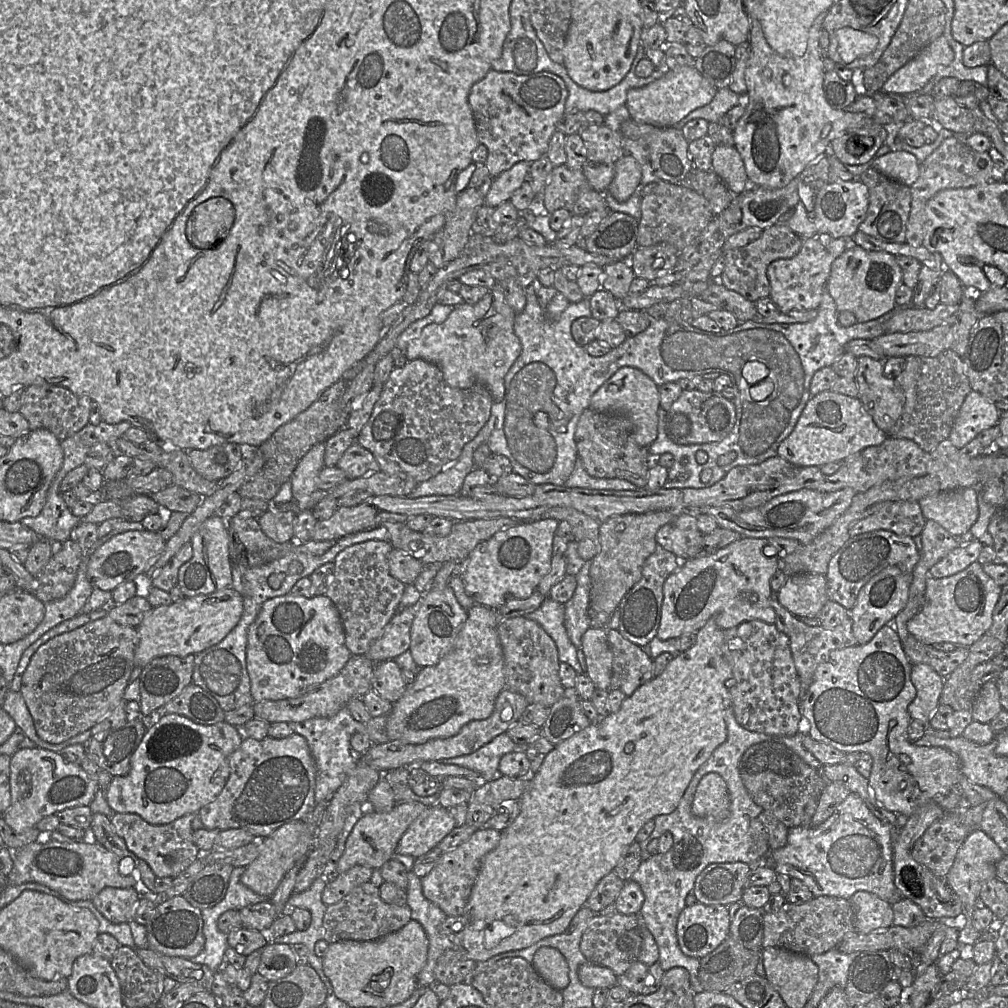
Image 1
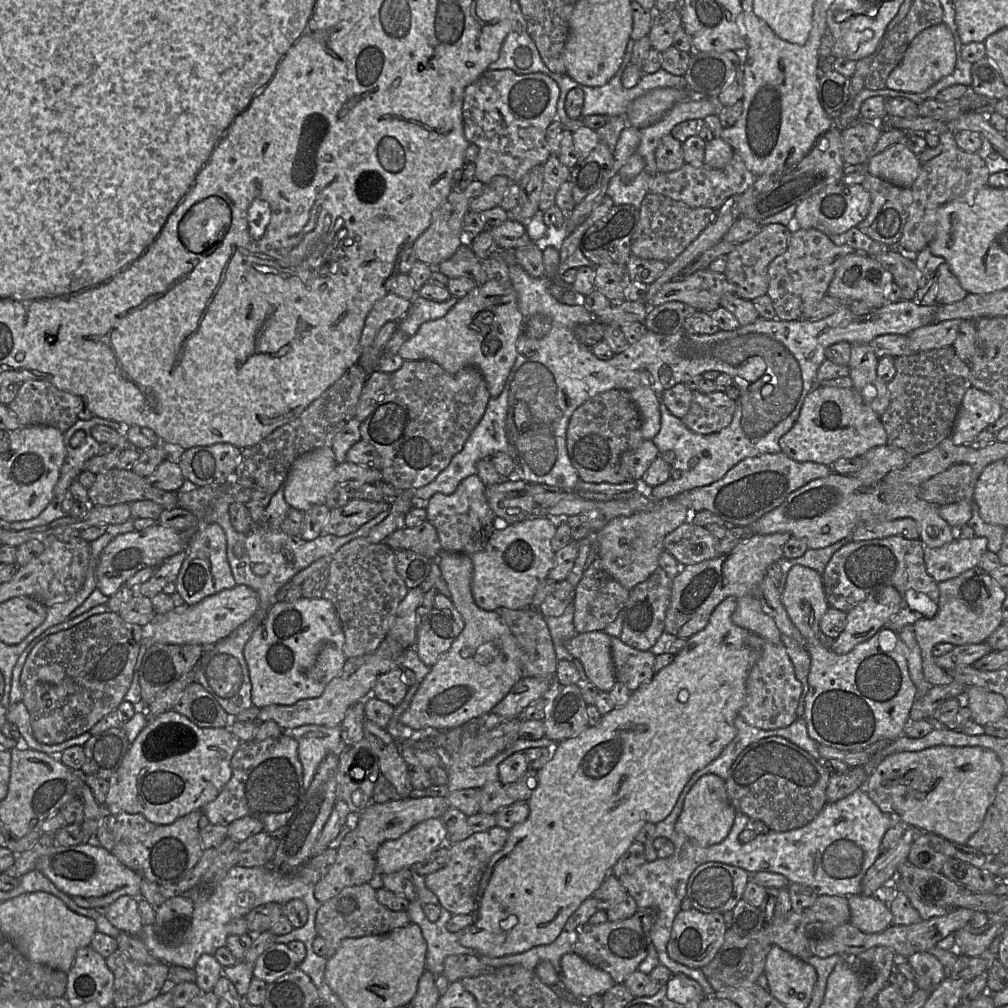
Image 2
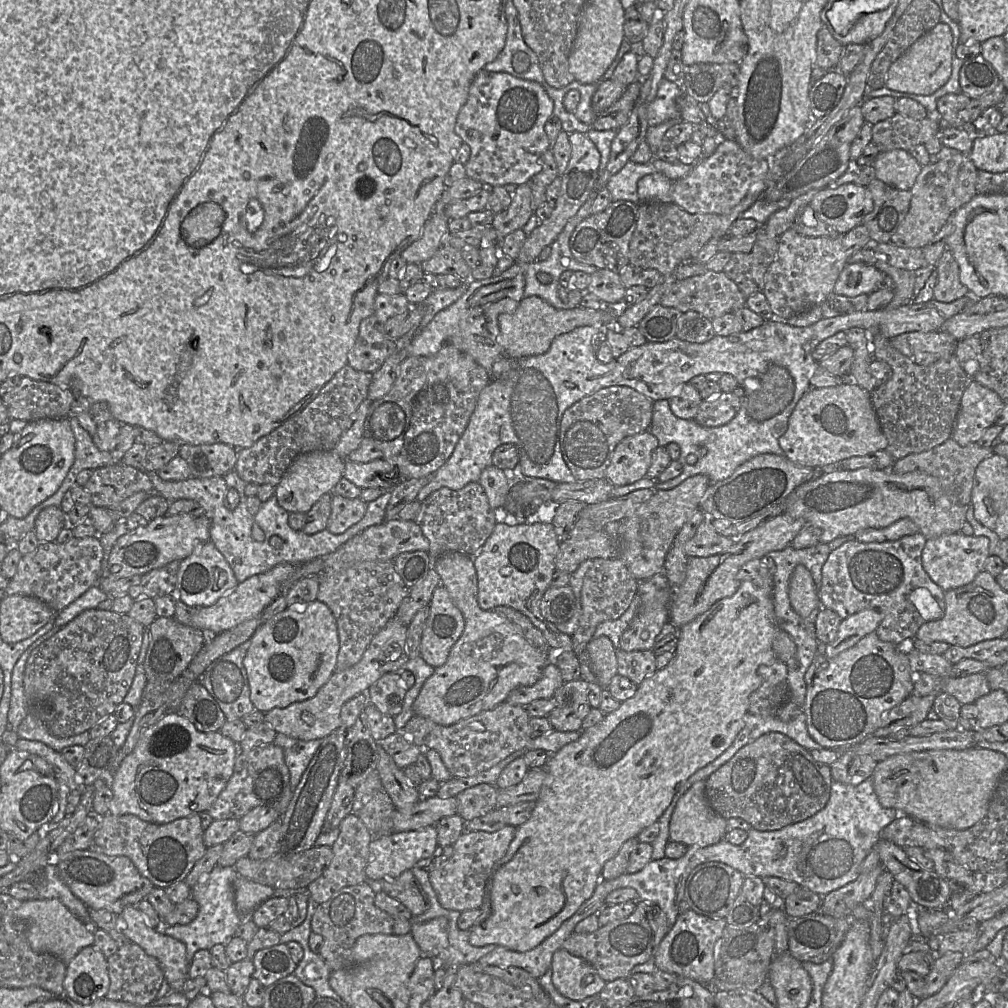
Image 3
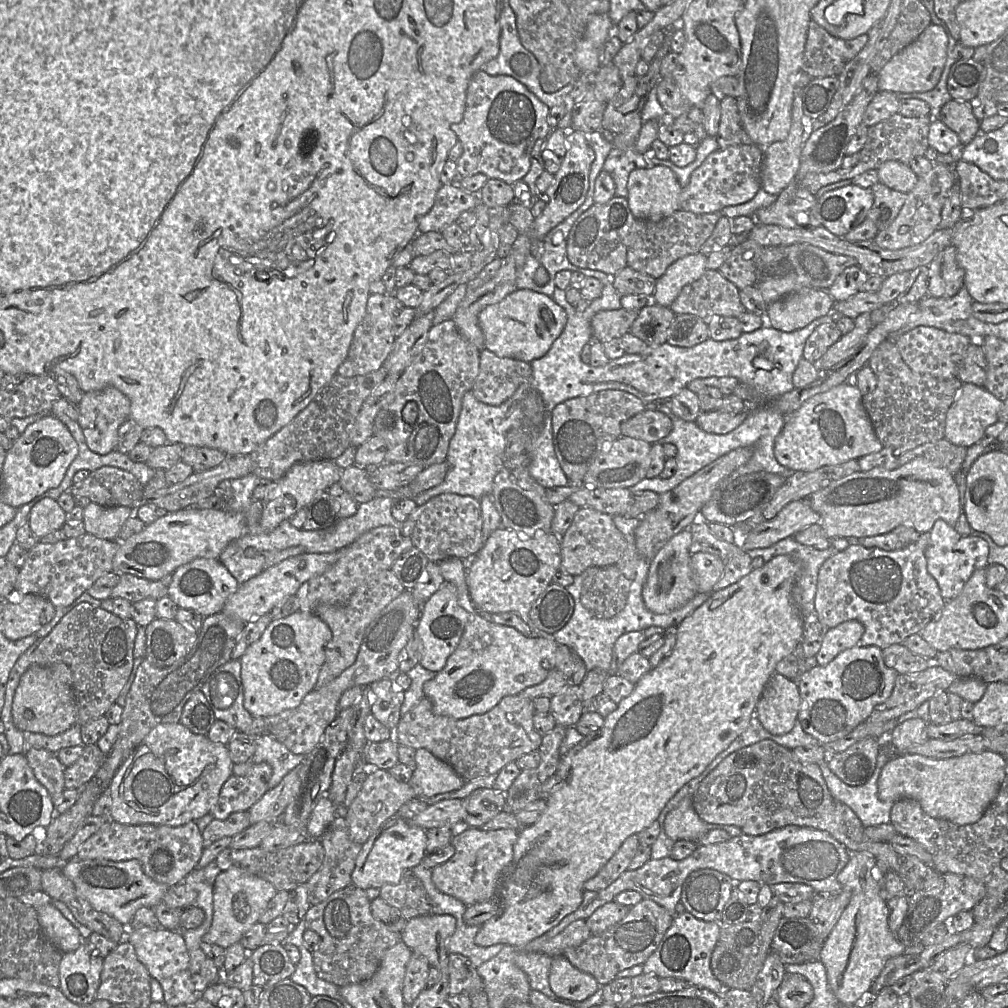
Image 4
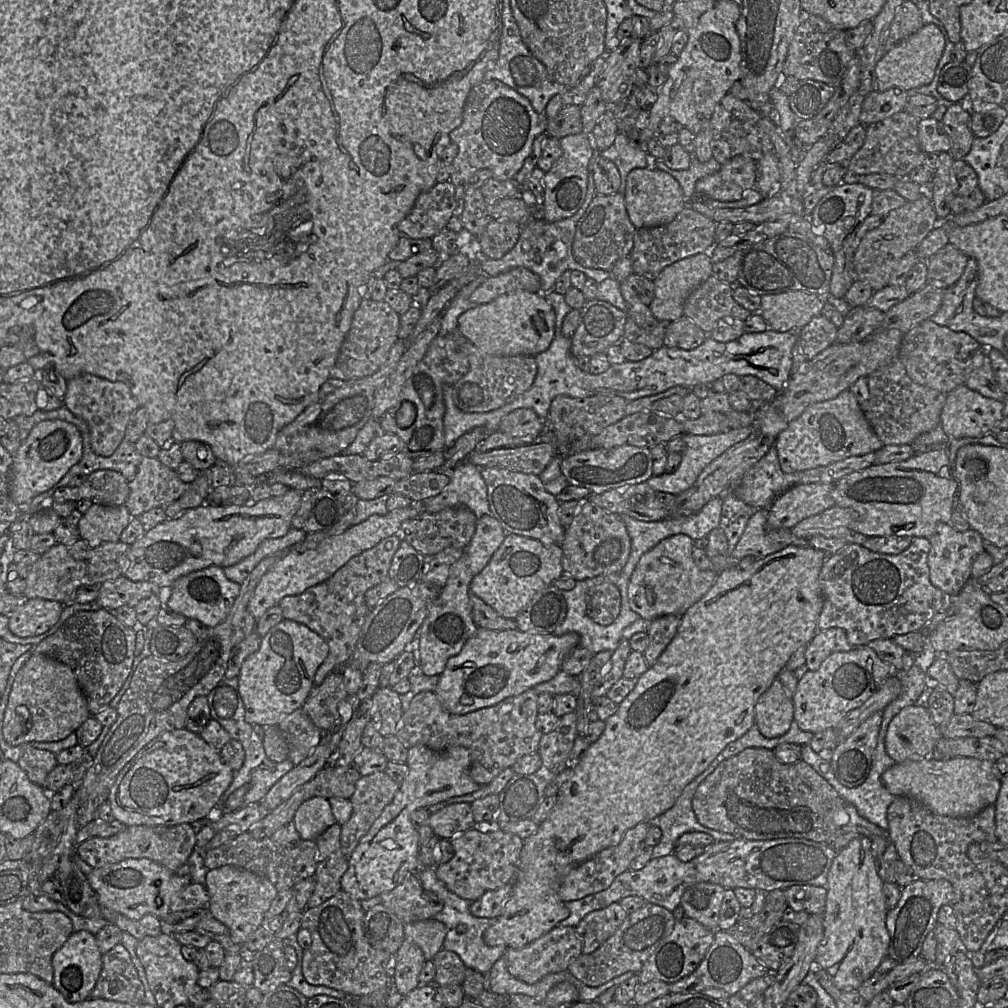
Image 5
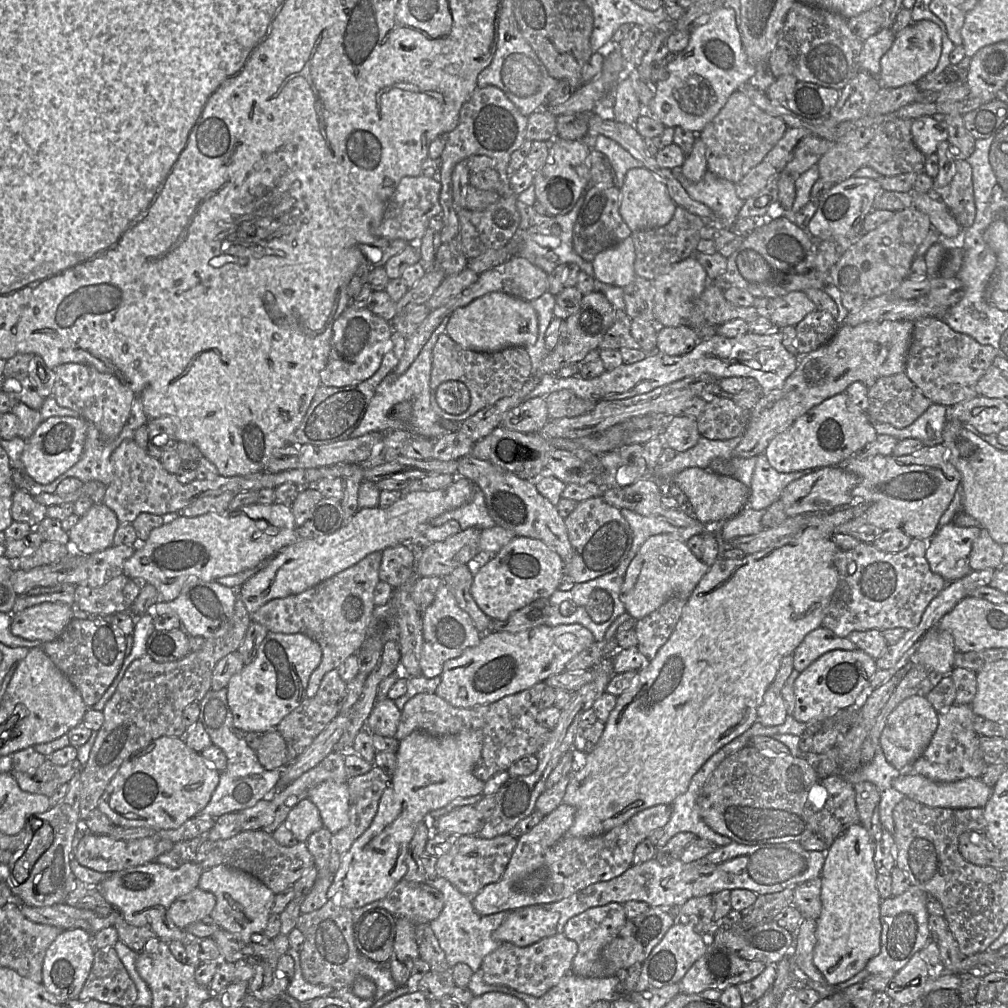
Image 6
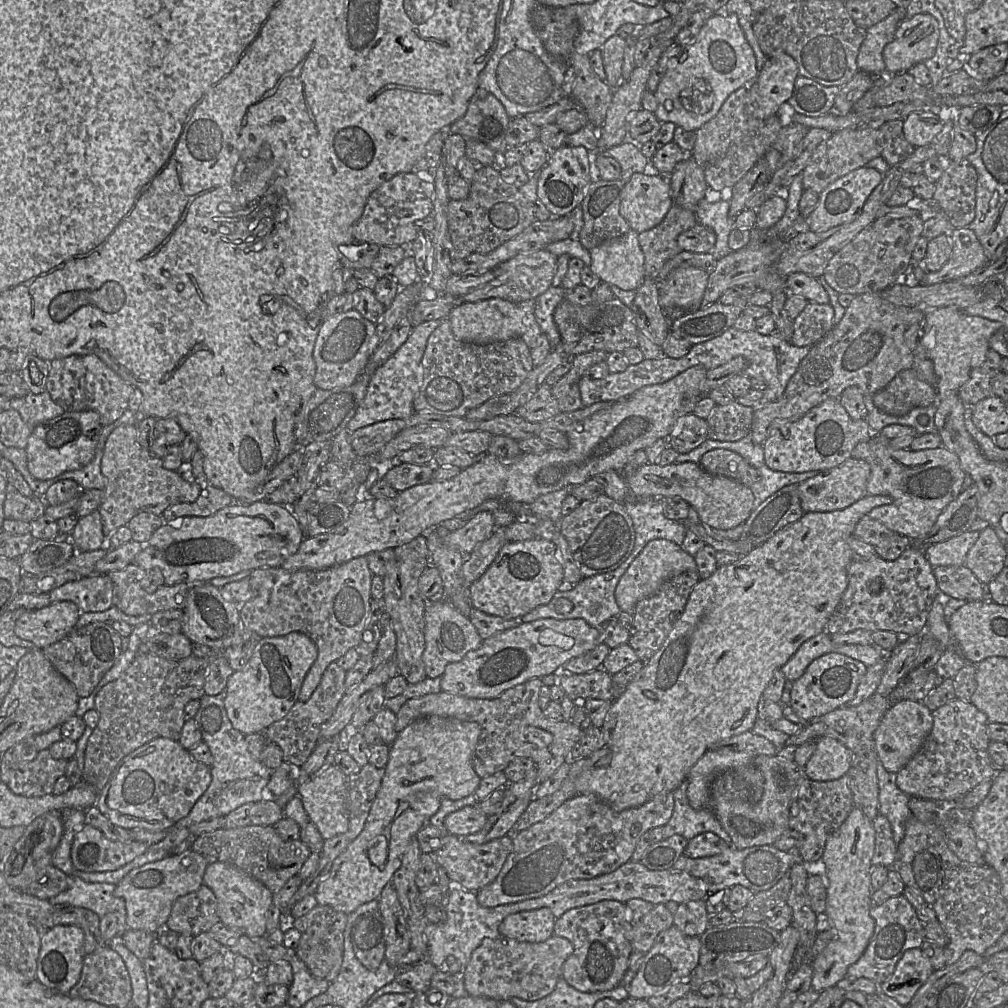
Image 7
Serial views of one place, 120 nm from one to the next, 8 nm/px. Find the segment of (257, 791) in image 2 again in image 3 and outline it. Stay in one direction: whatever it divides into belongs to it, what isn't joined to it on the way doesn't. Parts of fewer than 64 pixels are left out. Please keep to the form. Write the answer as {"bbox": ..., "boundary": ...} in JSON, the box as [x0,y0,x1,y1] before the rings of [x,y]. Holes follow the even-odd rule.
{"bbox":[208,743,293,820],"boundary":[[[271,743],[249,751],[239,750],[234,772],[216,801],[208,809],[208,813],[214,820],[231,818],[240,820],[257,806],[269,806],[282,815],[291,801],[293,790],[282,748]]]}

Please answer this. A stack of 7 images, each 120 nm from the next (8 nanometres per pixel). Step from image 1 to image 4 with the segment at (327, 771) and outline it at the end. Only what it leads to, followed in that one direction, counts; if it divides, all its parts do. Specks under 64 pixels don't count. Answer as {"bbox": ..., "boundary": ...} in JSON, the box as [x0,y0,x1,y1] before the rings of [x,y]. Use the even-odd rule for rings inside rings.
{"bbox":[251,733,305,789],"boundary":[[[264,733],[256,737],[256,750],[251,761],[266,762],[272,767],[272,776],[268,782],[269,789],[272,789],[287,773],[296,768],[305,756],[292,753],[273,735]]]}

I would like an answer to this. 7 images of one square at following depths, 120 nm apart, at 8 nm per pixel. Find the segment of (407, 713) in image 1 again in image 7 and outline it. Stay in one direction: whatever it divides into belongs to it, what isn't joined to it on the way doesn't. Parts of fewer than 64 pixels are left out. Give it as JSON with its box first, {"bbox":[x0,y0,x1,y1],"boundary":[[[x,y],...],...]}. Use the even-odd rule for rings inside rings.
{"bbox":[441,619,602,699],"boundary":[[[539,619],[497,633],[482,641],[476,650],[469,651],[459,662],[449,663],[441,676],[441,689],[455,695],[477,699],[493,699],[506,690],[533,678],[563,672],[563,666],[571,659],[579,657],[602,642],[602,633],[583,619],[557,620]]]}

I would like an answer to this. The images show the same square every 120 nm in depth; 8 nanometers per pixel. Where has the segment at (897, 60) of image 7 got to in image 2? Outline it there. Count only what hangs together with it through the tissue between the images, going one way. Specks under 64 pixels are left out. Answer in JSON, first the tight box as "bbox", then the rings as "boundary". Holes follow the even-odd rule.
{"bbox":[886,24,956,93],"boundary":[[[944,24],[929,27],[920,32],[909,44],[902,61],[889,74],[886,88],[895,91],[922,93],[954,71],[956,51],[954,37]]]}

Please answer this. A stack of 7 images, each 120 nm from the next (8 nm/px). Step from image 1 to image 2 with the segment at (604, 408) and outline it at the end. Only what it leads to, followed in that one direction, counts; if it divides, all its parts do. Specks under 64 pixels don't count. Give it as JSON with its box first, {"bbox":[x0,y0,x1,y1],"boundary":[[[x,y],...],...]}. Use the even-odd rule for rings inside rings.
{"bbox":[629,388,660,440],"boundary":[[[636,388],[629,395],[641,417],[641,432],[645,440],[653,440],[660,430],[660,398],[649,388]]]}

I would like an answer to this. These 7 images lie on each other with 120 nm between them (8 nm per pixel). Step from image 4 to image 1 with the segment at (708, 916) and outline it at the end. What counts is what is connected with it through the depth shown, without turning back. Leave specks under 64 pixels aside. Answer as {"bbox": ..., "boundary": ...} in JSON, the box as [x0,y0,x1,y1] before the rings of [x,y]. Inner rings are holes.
{"bbox":[692,862,751,905],"boundary":[[[743,862],[710,864],[697,876],[692,894],[704,905],[740,902],[751,867]]]}

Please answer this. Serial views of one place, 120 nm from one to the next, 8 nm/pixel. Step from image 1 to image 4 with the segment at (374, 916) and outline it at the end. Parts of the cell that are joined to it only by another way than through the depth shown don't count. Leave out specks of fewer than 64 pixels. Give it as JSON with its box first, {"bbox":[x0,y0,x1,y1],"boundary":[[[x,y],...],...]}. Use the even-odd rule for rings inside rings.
{"bbox":[305,884,401,987],"boundary":[[[350,884],[331,894],[326,900],[317,905],[311,905],[305,914],[306,928],[314,931],[320,937],[316,950],[312,952],[313,966],[316,975],[338,987],[356,984],[370,979],[379,968],[385,952],[401,940],[401,932],[392,931],[383,922],[371,914],[371,901],[365,890]]]}

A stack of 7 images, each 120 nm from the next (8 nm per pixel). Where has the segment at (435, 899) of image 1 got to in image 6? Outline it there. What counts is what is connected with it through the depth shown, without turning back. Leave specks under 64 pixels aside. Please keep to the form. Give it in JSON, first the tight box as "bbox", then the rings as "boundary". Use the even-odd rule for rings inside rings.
{"bbox":[437,834,517,897],"boundary":[[[503,834],[492,839],[476,835],[449,836],[449,850],[437,858],[437,875],[447,879],[461,893],[473,897],[486,885],[498,882],[511,859],[517,845],[517,839],[511,834]]]}

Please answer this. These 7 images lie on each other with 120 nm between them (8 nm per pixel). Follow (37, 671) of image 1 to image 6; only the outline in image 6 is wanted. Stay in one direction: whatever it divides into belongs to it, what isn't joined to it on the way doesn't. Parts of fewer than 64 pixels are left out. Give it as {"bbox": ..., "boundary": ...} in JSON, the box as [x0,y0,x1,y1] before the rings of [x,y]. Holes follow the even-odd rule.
{"bbox":[41,617,126,709],"boundary":[[[103,617],[73,618],[58,638],[43,643],[41,647],[79,690],[89,709],[102,698],[118,675],[126,657],[126,636],[116,625]]]}

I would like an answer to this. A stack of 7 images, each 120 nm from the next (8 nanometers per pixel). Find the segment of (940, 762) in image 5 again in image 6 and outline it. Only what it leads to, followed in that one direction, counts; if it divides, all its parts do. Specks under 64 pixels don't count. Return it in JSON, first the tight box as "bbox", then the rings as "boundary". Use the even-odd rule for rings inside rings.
{"bbox":[893,772,992,809],"boundary":[[[901,772],[894,779],[893,787],[907,798],[929,807],[952,809],[983,809],[992,794],[992,788],[980,778],[940,783],[909,772]]]}

